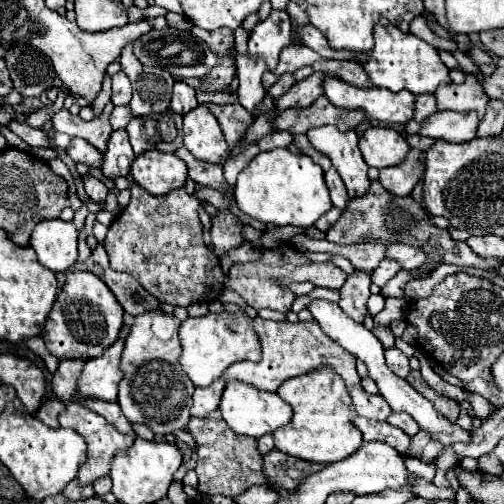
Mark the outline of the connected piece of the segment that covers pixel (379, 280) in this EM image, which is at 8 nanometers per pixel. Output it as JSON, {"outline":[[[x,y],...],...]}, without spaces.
{"outline":[[[382,259],[380,265],[374,269],[372,273],[372,283],[376,283],[378,287],[382,287],[388,279],[392,279],[396,273],[400,271],[400,265],[394,261],[394,259]]]}

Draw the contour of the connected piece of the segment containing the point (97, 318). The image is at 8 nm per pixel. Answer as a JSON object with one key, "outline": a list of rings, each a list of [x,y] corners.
{"outline":[[[70,271],[66,283],[56,297],[56,303],[46,319],[42,337],[48,345],[48,351],[58,359],[92,359],[100,357],[120,333],[122,327],[122,307],[116,301],[114,293],[98,279],[94,273]]]}

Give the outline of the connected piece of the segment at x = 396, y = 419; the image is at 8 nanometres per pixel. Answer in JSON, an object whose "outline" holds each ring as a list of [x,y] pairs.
{"outline":[[[392,413],[388,419],[386,419],[390,425],[394,425],[394,427],[400,427],[406,435],[410,435],[410,437],[414,437],[418,431],[420,431],[420,427],[416,425],[416,421],[408,415],[408,413]]]}

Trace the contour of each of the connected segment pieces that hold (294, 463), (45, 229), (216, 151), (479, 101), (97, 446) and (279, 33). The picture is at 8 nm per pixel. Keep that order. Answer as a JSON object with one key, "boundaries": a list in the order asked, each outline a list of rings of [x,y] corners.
{"boundaries":[[[[272,449],[264,455],[264,473],[270,477],[272,483],[282,485],[284,489],[292,491],[308,477],[308,473],[320,471],[322,465],[312,465],[310,461],[300,461],[298,457],[288,457],[278,449]]],[[[52,219],[40,221],[30,237],[30,247],[36,251],[38,261],[56,271],[70,269],[78,259],[78,229],[72,221]]],[[[198,105],[184,115],[184,147],[200,161],[224,165],[228,145],[224,141],[218,119],[206,105]]],[[[468,75],[462,85],[456,85],[456,83],[440,85],[440,89],[436,89],[434,95],[438,99],[438,111],[444,111],[444,109],[478,111],[478,115],[484,117],[488,97],[484,95],[478,79],[472,75]]],[[[76,401],[68,403],[66,409],[58,415],[60,419],[60,427],[70,427],[74,431],[78,431],[86,443],[88,443],[88,451],[86,451],[86,461],[84,465],[80,467],[80,473],[78,473],[78,481],[84,485],[84,483],[94,483],[98,477],[104,477],[110,473],[110,463],[116,455],[116,451],[120,449],[128,449],[132,443],[134,443],[134,435],[126,435],[126,433],[120,433],[116,427],[112,427],[104,417],[100,417],[98,413],[90,411],[88,407],[84,405],[76,405]]],[[[272,9],[272,13],[254,27],[248,43],[250,53],[264,57],[268,69],[274,69],[278,65],[280,49],[284,49],[292,39],[290,27],[290,15],[286,11]]]]}

